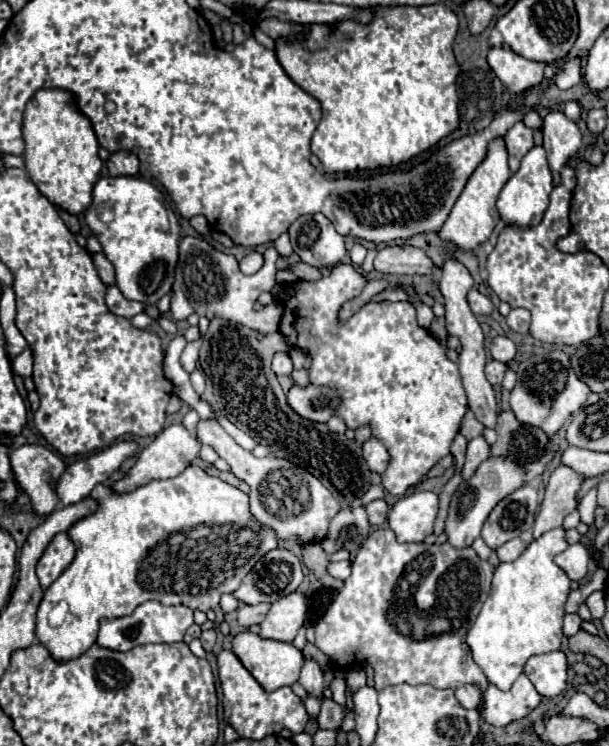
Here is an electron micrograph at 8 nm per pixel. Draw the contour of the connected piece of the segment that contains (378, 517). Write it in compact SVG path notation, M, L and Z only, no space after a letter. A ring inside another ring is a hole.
M374 500L370 502L366 508L366 514L368 514L368 520L372 526L380 526L386 522L386 514L388 514L388 506L384 500Z

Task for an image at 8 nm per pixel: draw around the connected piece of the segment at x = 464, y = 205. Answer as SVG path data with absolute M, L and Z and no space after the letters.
M494 138L488 144L488 152L486 152L484 160L468 178L464 192L456 200L448 220L444 222L444 226L440 230L440 236L446 240L452 240L462 250L472 250L472 248L478 248L482 242L486 242L488 236L492 234L496 222L500 220L498 210L496 210L496 200L498 200L498 194L500 194L504 182L508 182L508 178L510 178L510 170L508 170L508 152L504 146L504 138Z

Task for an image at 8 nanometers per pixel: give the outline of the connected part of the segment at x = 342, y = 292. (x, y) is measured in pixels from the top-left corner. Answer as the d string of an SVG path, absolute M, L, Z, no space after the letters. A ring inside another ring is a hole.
M336 264L330 268L330 274L320 280L296 280L282 286L286 300L282 304L280 332L290 346L298 346L312 358L310 382L314 386L332 386L340 394L336 416L340 416L350 430L370 426L372 436L384 442L392 460L388 470L382 474L382 486L390 494L404 496L408 488L422 482L438 460L450 454L450 444L460 430L468 400L462 388L458 364L446 356L446 350L428 330L418 326L416 310L410 302L374 302L366 304L346 322L338 320L340 306L356 298L364 290L366 282L366 276L352 264Z

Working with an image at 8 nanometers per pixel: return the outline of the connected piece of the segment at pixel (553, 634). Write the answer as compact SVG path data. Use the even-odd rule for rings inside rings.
M564 528L548 530L542 538L534 540L520 558L510 564L500 564L494 572L490 596L474 626L468 630L466 642L474 654L474 662L484 670L488 682L500 690L508 690L516 682L530 656L560 648L570 578L554 564L554 556L568 548L564 534Z

